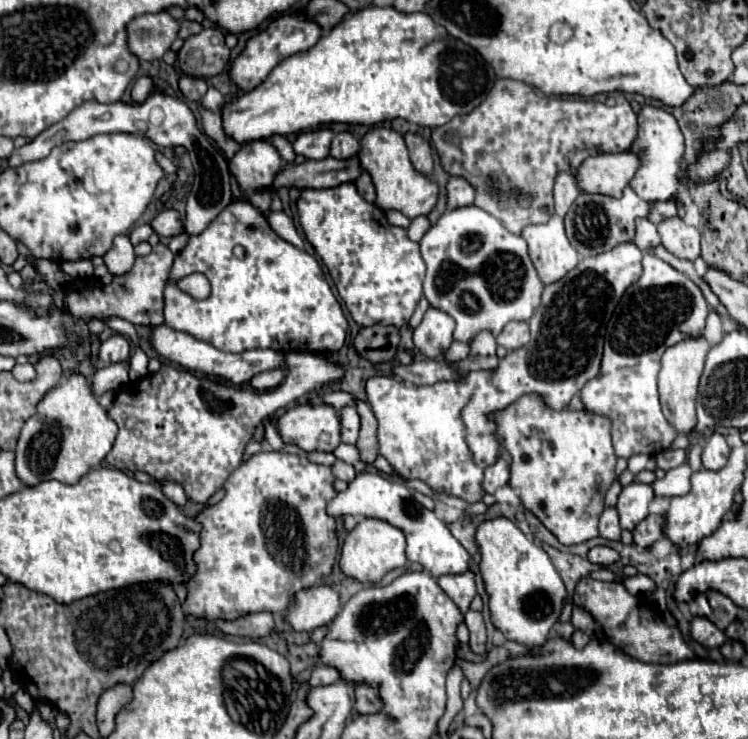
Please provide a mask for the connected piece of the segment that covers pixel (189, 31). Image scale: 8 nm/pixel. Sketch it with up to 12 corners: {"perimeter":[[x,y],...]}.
{"perimeter":[[182,20],[178,38],[186,40],[202,30],[198,22]]}

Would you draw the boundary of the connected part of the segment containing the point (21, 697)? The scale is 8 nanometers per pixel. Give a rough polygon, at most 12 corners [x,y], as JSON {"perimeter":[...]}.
{"perimeter":[[23,689],[12,697],[29,715],[35,708],[31,696]]}

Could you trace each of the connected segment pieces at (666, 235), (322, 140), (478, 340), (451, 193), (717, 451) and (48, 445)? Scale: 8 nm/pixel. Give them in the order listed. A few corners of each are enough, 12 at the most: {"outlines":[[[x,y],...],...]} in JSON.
{"outlines":[[[678,216],[658,224],[662,246],[676,258],[700,256],[700,232]],[[300,132],[292,146],[306,160],[328,158],[334,134]],[[488,330],[476,334],[468,346],[470,356],[496,352],[496,338]],[[452,176],[446,184],[446,208],[470,206],[474,188]],[[714,432],[706,440],[702,466],[720,470],[730,448],[724,436]],[[72,374],[24,424],[24,486],[74,484],[104,462],[118,426]]]}

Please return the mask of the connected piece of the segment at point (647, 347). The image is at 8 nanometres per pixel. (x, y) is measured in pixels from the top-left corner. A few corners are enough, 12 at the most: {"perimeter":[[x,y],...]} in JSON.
{"perimeter":[[644,254],[616,306],[584,408],[612,420],[616,456],[676,438],[656,376],[704,332],[700,288]]}

